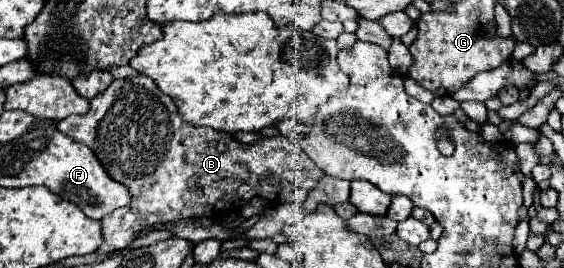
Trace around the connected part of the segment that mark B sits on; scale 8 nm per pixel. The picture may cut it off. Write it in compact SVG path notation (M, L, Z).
M137 74L129 80L115 80L109 90L101 92L97 98L91 100L91 110L85 116L69 116L57 124L57 128L75 138L81 144L87 144L101 164L105 164L105 172L119 184L127 186L131 194L131 204L107 214L101 220L105 242L101 244L99 252L117 252L139 236L139 232L167 222L179 222L187 218L207 218L207 212L221 212L221 210L237 210L245 206L251 198L261 196L265 200L279 200L287 204L303 204L309 190L313 190L323 176L323 172L309 160L307 154L299 150L297 144L289 142L285 136L271 136L261 138L253 144L241 144L225 132L197 128L185 122L177 112L177 106L167 94L157 90L157 84Z

